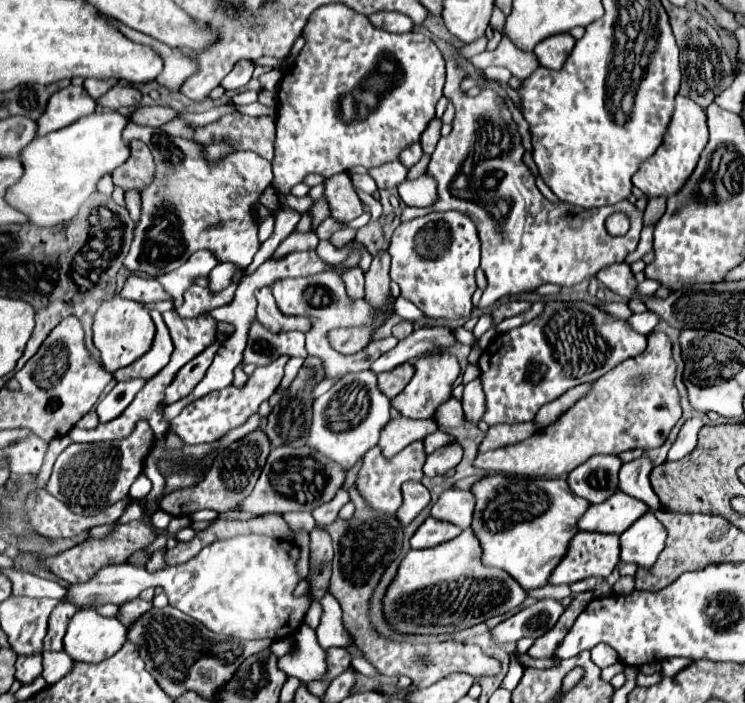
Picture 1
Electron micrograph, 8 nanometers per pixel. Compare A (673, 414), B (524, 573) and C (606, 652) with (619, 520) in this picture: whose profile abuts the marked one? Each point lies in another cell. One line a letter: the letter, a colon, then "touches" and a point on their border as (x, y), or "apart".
A: apart
B: touches (581, 517)
C: apart

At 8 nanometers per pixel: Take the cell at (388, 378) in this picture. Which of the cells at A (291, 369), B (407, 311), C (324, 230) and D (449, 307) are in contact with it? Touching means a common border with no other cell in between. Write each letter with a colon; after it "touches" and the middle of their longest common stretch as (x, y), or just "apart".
A: apart
B: apart
C: apart
D: apart

